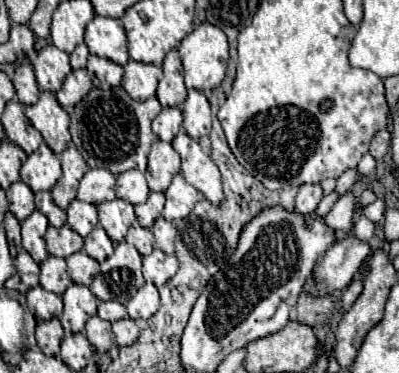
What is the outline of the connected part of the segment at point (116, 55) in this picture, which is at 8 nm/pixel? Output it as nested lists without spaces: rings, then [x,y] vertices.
[[[95,16],[85,28],[85,44],[91,54],[109,58],[121,66],[129,60],[127,38],[119,18]]]

